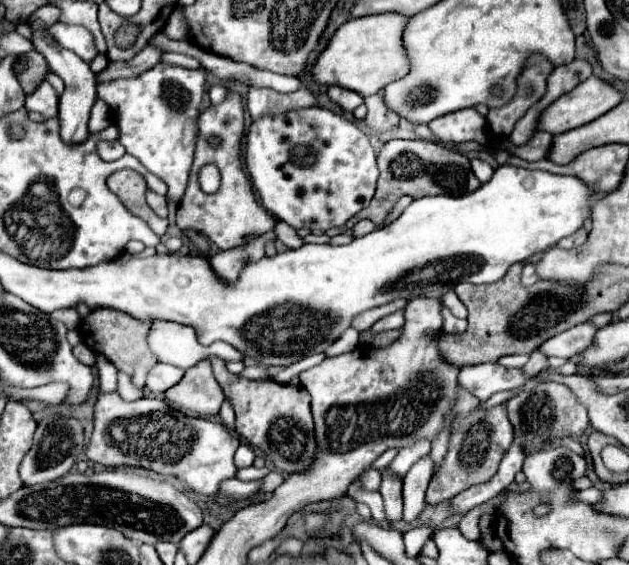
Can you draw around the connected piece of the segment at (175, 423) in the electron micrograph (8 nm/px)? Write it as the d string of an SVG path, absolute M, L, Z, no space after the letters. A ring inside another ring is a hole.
M99 394L95 404L95 430L87 446L87 458L107 468L141 466L181 478L189 488L197 488L201 494L215 494L223 480L235 478L237 474L233 454L239 444L239 438L221 422L189 418L159 398L127 402L119 394Z

